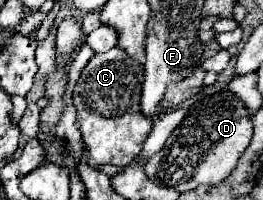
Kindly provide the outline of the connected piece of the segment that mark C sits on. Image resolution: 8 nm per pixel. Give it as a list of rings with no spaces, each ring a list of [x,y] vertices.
[[[119,47],[105,55],[93,55],[85,65],[73,89],[73,105],[77,107],[77,127],[83,135],[83,145],[89,149],[89,165],[117,165],[127,167],[149,137],[153,119],[141,113],[141,85],[143,67],[125,55]]]

